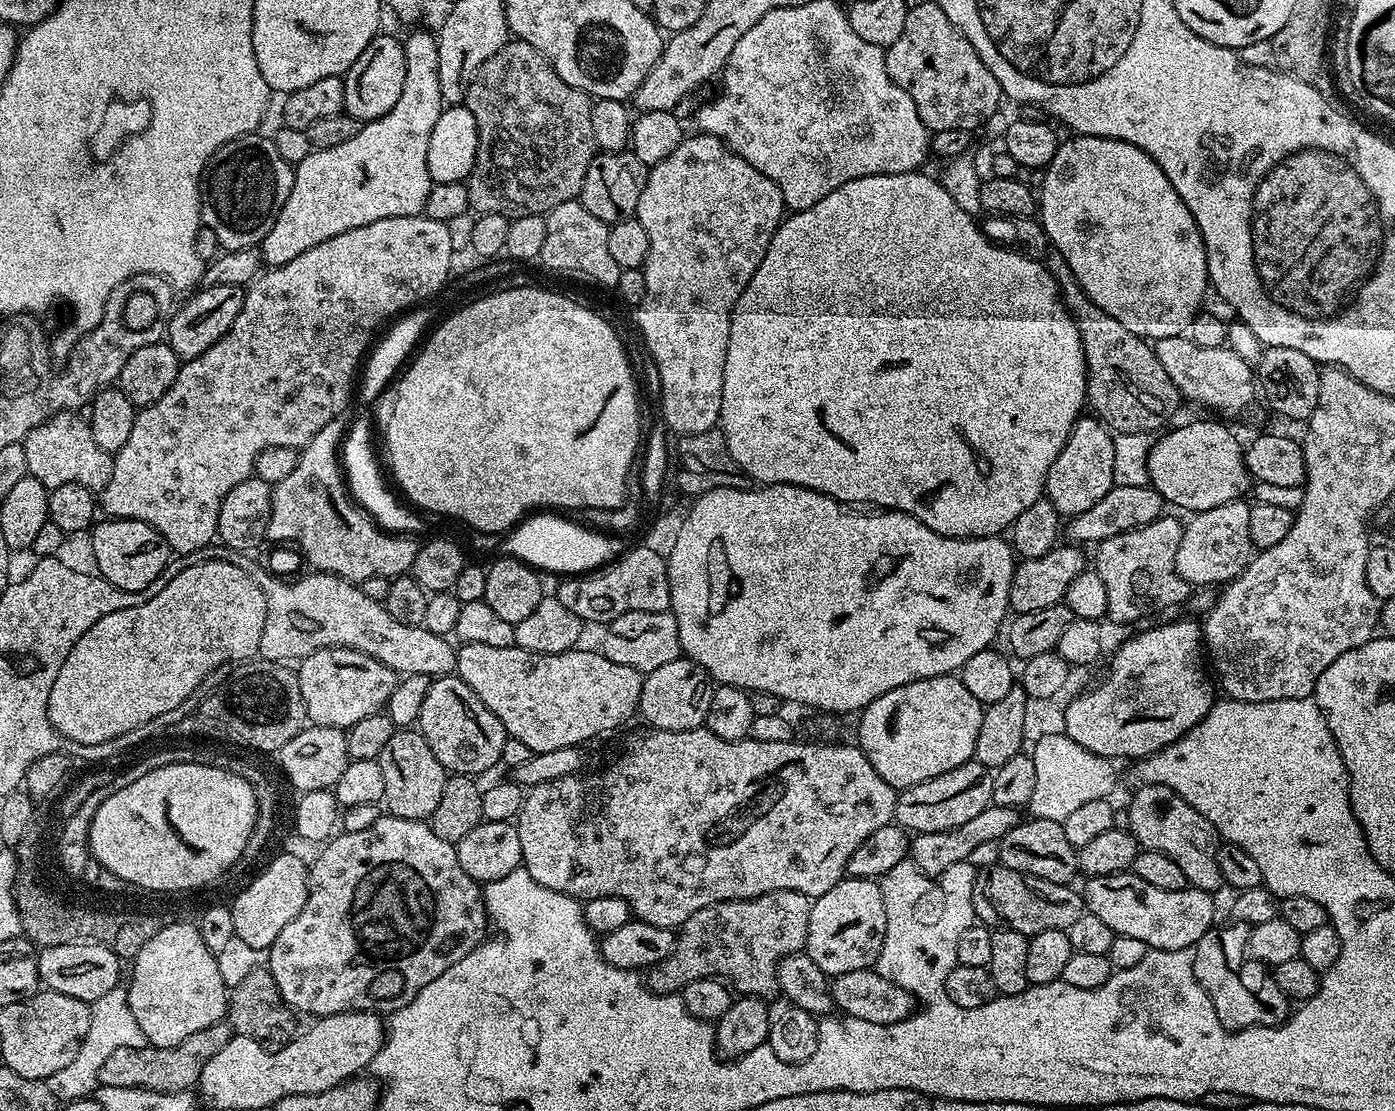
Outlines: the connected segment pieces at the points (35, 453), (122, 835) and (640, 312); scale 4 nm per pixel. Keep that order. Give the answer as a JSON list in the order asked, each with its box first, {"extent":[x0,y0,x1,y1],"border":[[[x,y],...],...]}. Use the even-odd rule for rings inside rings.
[{"extent":[23,411,113,494],"border":[[[75,411],[59,412],[27,435],[23,442],[27,470],[49,490],[74,481],[98,494],[109,484],[113,474],[113,455],[101,450],[94,434],[90,433],[87,419],[79,416]]]},{"extent":[88,763,256,893],"border":[[[175,763],[162,766],[150,774],[142,774],[138,782],[122,786],[118,794],[110,794],[90,822],[88,850],[110,874],[125,884],[133,883],[152,891],[184,891],[191,893],[211,880],[216,880],[239,856],[245,855],[248,839],[256,825],[256,795],[239,771],[206,764]]]},{"extent":[634,134,786,437],"border":[[[703,134],[695,135],[689,135],[683,140],[678,146],[678,150],[674,150],[674,154],[662,158],[662,162],[649,167],[646,186],[642,189],[642,198],[638,198],[634,217],[638,222],[642,222],[642,227],[646,229],[646,238],[650,238],[650,250],[646,254],[646,262],[642,269],[646,278],[646,298],[642,298],[642,302],[635,309],[636,322],[634,321],[634,324],[645,346],[648,347],[649,353],[653,356],[653,360],[657,364],[658,376],[661,378],[658,395],[659,415],[668,423],[669,430],[678,432],[677,434],[681,437],[702,434],[703,431],[715,428],[720,423],[722,382],[726,370],[726,350],[730,342],[732,308],[738,302],[742,290],[746,290],[750,278],[754,278],[754,270],[758,270],[774,234],[779,230],[786,216],[782,190],[778,190],[778,186],[774,182],[770,182],[770,178],[766,178],[766,174],[762,174],[762,170],[754,170],[754,166],[750,166],[750,162],[746,162],[738,154],[734,154],[718,138]]]}]

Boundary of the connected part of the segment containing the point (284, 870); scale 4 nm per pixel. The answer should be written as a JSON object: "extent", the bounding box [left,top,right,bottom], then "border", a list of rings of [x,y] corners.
{"extent":[230,851,309,948],"border":[[[281,851],[278,856],[273,855],[268,865],[230,900],[230,907],[234,914],[234,930],[242,942],[255,948],[268,948],[282,934],[282,929],[298,914],[302,914],[302,906],[306,906],[308,897],[309,865],[303,860]]]}

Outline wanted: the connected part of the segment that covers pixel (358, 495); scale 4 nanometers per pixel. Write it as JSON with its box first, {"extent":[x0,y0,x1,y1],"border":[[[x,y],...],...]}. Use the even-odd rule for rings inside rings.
{"extent":[341,420,426,536],"border":[[[355,420],[349,425],[348,433],[341,444],[341,465],[349,492],[356,503],[372,517],[383,530],[393,534],[411,534],[418,536],[426,528],[426,519],[409,505],[400,504],[397,493],[388,488],[380,470],[378,458],[370,446],[372,432],[366,420]],[[420,515],[420,516],[418,516]],[[424,518],[424,519],[423,519]]]}

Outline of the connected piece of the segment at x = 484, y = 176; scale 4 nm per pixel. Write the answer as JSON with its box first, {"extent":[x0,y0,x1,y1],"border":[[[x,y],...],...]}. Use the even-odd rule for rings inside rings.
{"extent":[463,39,598,220],"border":[[[509,39],[508,43],[503,44],[495,54],[486,58],[486,62],[482,62],[482,66],[473,74],[472,80],[468,83],[468,89],[464,91],[463,107],[468,108],[470,114],[474,114],[474,122],[478,126],[478,154],[474,158],[472,172],[466,181],[470,194],[469,209],[476,214],[481,212],[502,214],[516,220],[522,218],[523,215],[544,216],[552,212],[554,206],[562,206],[562,202],[577,199],[582,190],[582,182],[586,178],[586,170],[590,166],[592,157],[598,152],[594,142],[594,126],[590,126],[590,110],[593,103],[593,97],[588,93],[562,82],[562,78],[558,78],[554,66],[550,66],[548,59],[542,54],[538,54],[538,50],[534,50],[534,46],[530,46],[525,40]]]}

